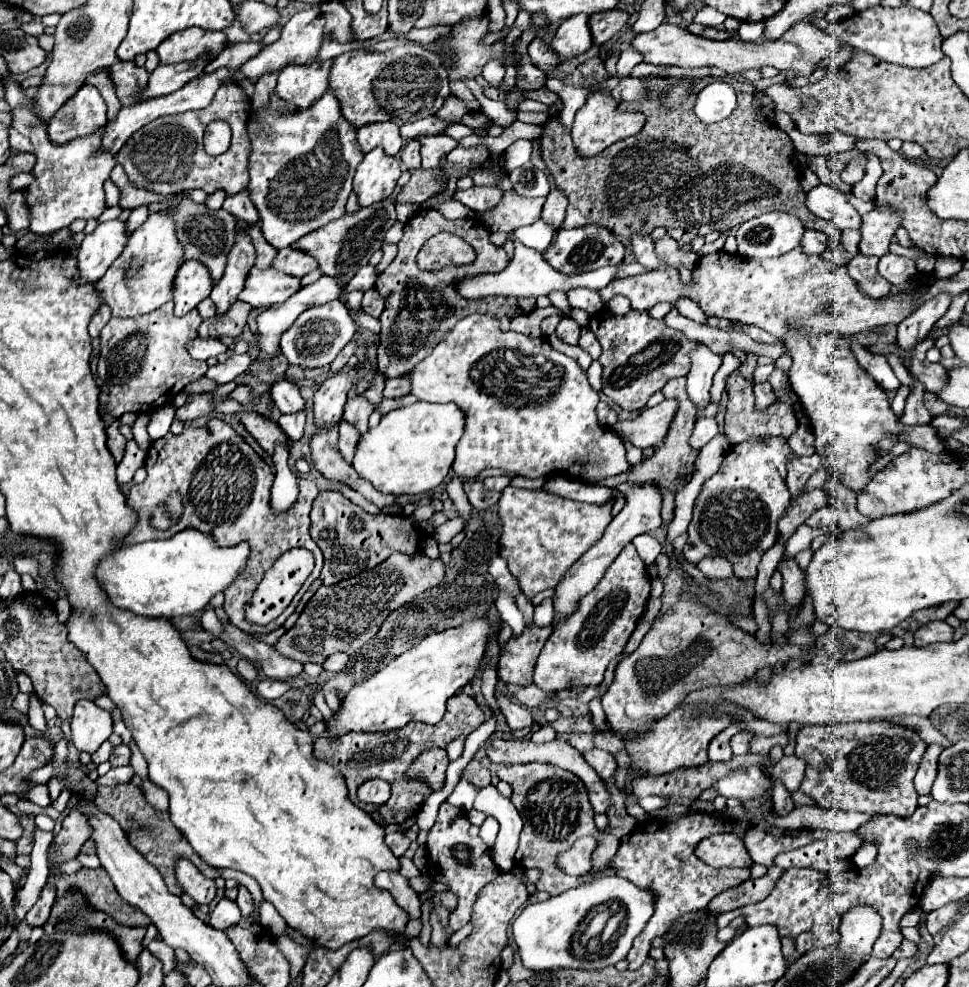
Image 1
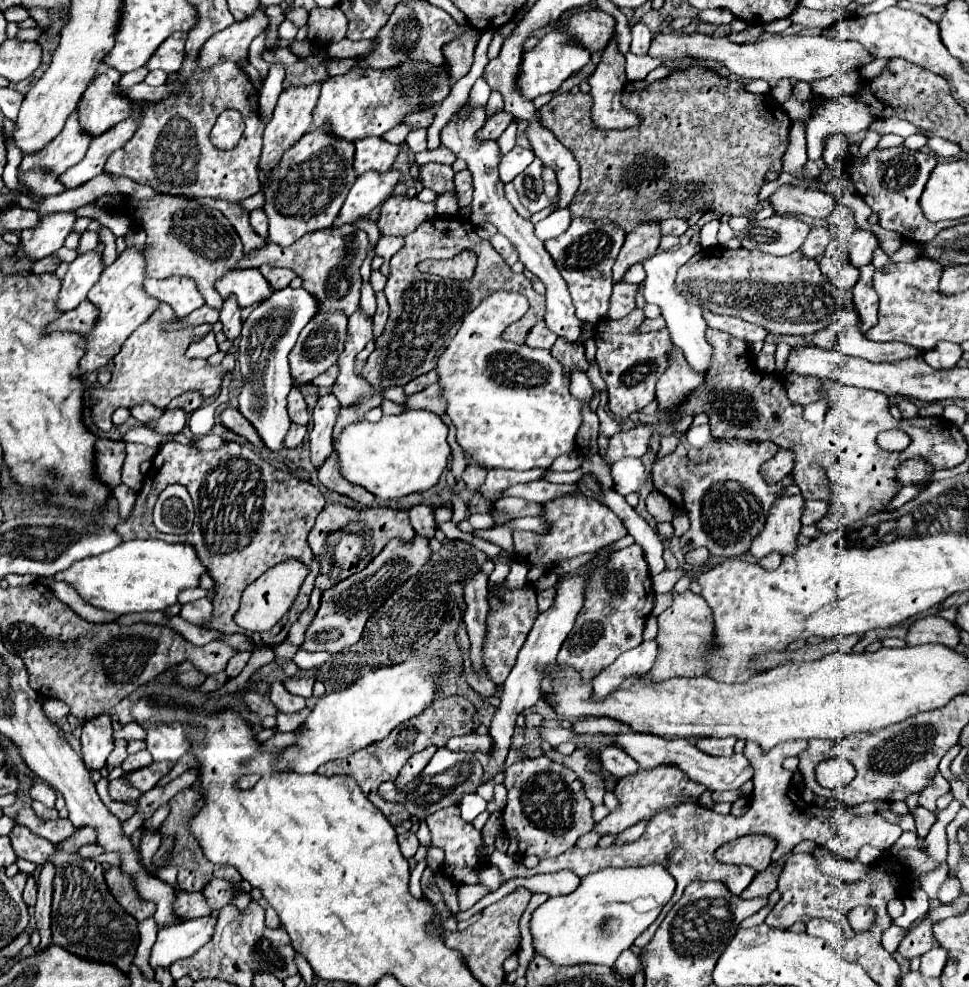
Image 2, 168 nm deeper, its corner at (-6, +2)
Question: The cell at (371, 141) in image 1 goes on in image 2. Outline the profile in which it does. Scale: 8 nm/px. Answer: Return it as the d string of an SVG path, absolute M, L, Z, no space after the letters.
M363 138L355 144L355 172L361 176L367 170L385 172L393 166L397 154L401 152L399 144L391 144L383 138Z

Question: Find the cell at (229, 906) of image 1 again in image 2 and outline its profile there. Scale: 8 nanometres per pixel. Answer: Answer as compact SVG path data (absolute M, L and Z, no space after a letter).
M205 916L195 920L185 920L171 928L161 928L157 934L157 942L151 954L151 968L165 966L179 958L187 958L195 954L201 946L211 940L211 932L215 930L217 916Z

